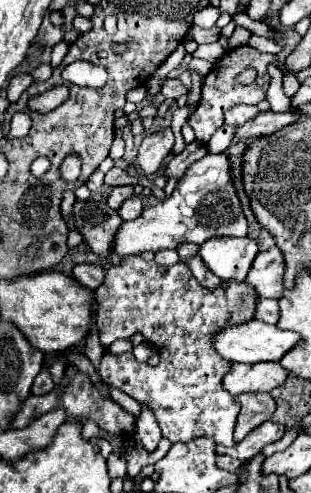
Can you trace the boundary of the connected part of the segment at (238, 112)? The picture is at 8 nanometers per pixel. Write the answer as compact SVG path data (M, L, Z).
M235 106L235 108L227 110L227 114L225 114L225 124L229 124L229 126L241 126L241 124L245 124L247 120L255 118L255 114L259 114L257 106Z

